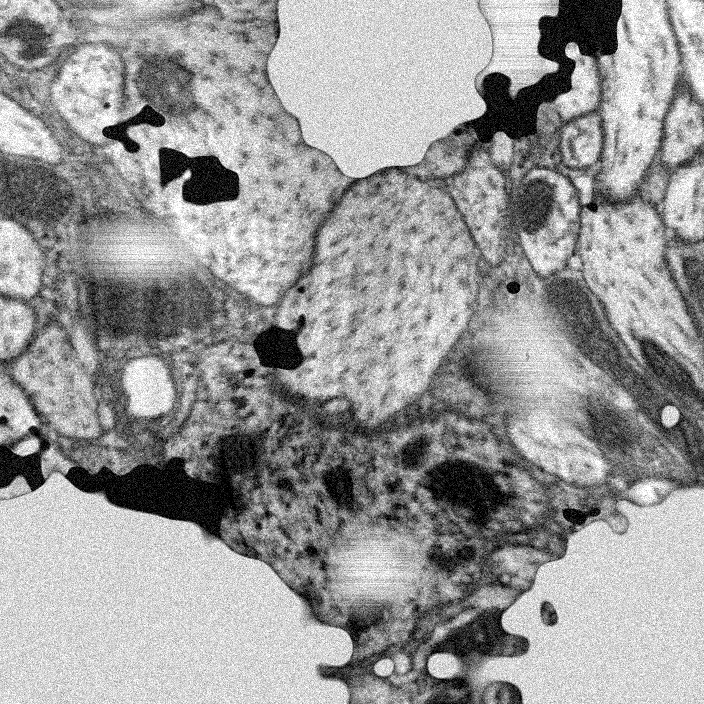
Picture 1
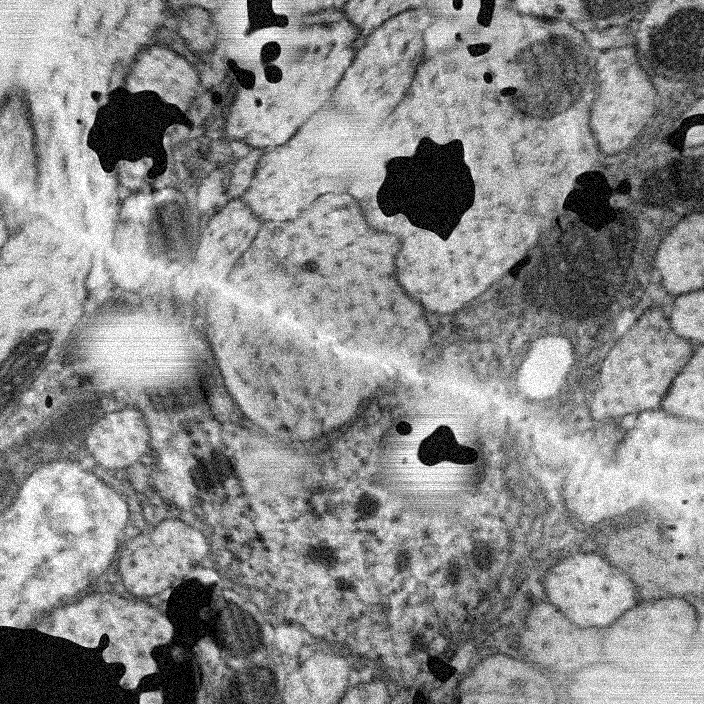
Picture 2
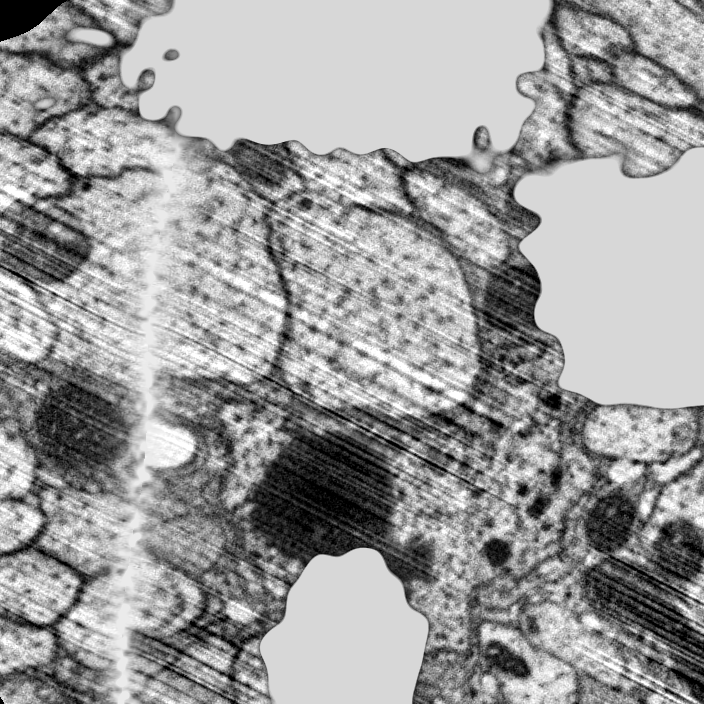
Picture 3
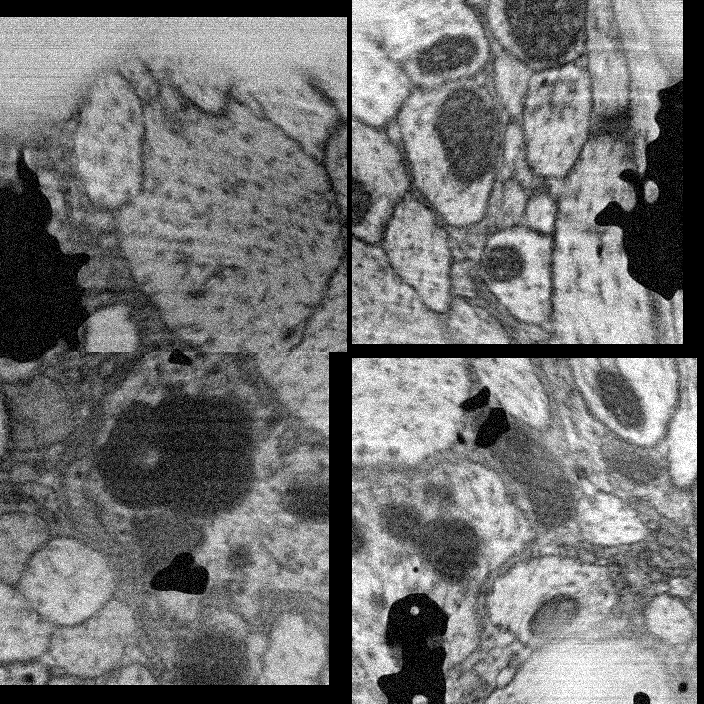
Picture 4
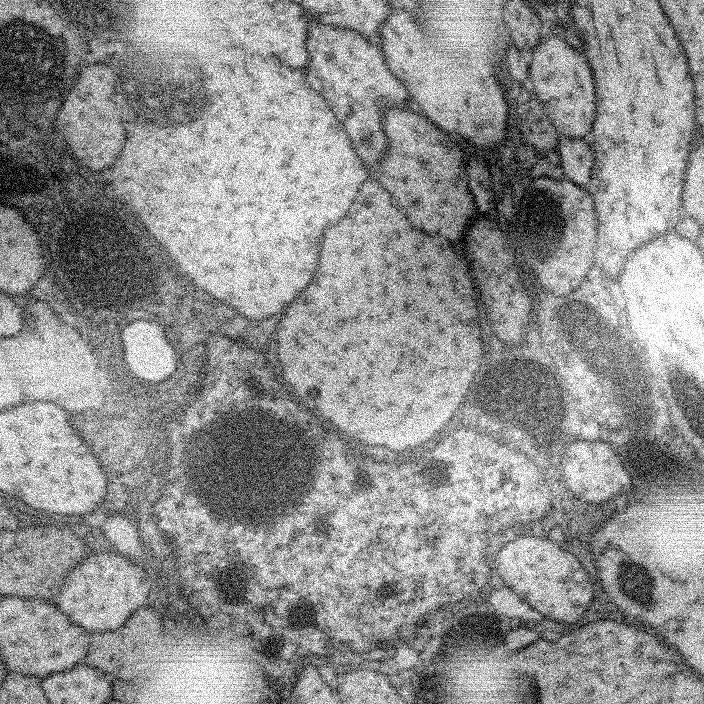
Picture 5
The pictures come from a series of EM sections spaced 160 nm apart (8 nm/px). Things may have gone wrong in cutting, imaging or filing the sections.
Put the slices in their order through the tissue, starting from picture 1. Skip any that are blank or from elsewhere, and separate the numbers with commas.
1, 2, 5, 3, 4

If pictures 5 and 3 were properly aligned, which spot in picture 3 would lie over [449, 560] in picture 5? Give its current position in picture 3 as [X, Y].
[547, 462]

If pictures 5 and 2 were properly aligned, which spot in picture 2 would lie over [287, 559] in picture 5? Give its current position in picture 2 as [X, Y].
[401, 554]

